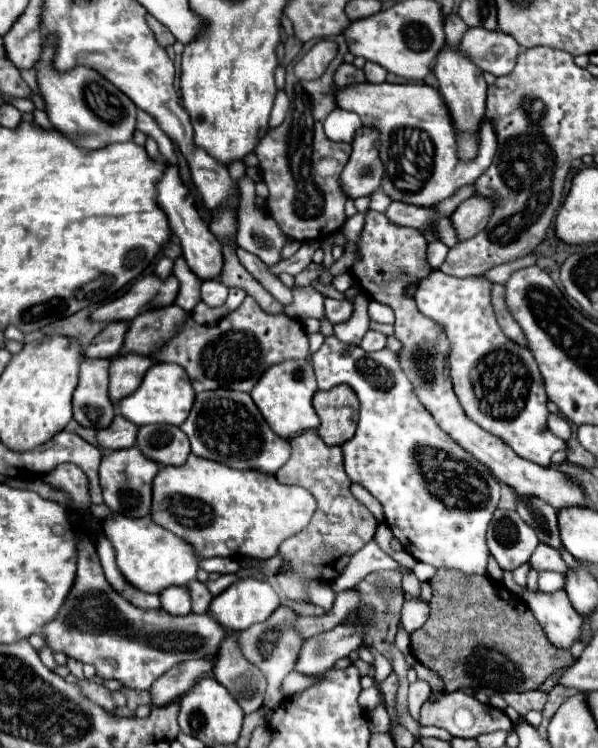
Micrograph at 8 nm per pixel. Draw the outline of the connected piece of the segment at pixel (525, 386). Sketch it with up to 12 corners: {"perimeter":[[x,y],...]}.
{"perimeter":[[482,276],[416,290],[452,342],[466,416],[520,458],[566,448],[538,364],[500,330]]}

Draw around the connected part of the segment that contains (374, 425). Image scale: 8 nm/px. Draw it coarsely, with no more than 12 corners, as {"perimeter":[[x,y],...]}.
{"perimeter":[[328,336],[346,474],[418,562],[486,574],[500,486],[386,348]]}

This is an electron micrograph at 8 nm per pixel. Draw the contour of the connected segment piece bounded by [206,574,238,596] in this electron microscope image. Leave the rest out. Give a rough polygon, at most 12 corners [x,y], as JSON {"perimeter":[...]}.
{"perimeter":[[224,574],[218,580],[208,580],[206,586],[212,596],[224,592],[238,578]]}

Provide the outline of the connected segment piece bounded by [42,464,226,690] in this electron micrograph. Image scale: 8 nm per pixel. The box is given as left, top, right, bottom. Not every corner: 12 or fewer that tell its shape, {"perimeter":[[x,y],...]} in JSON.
{"perimeter":[[44,476],[66,492],[78,570],[46,646],[96,676],[148,690],[178,662],[216,654],[210,614],[132,606],[106,582],[88,478]]}

